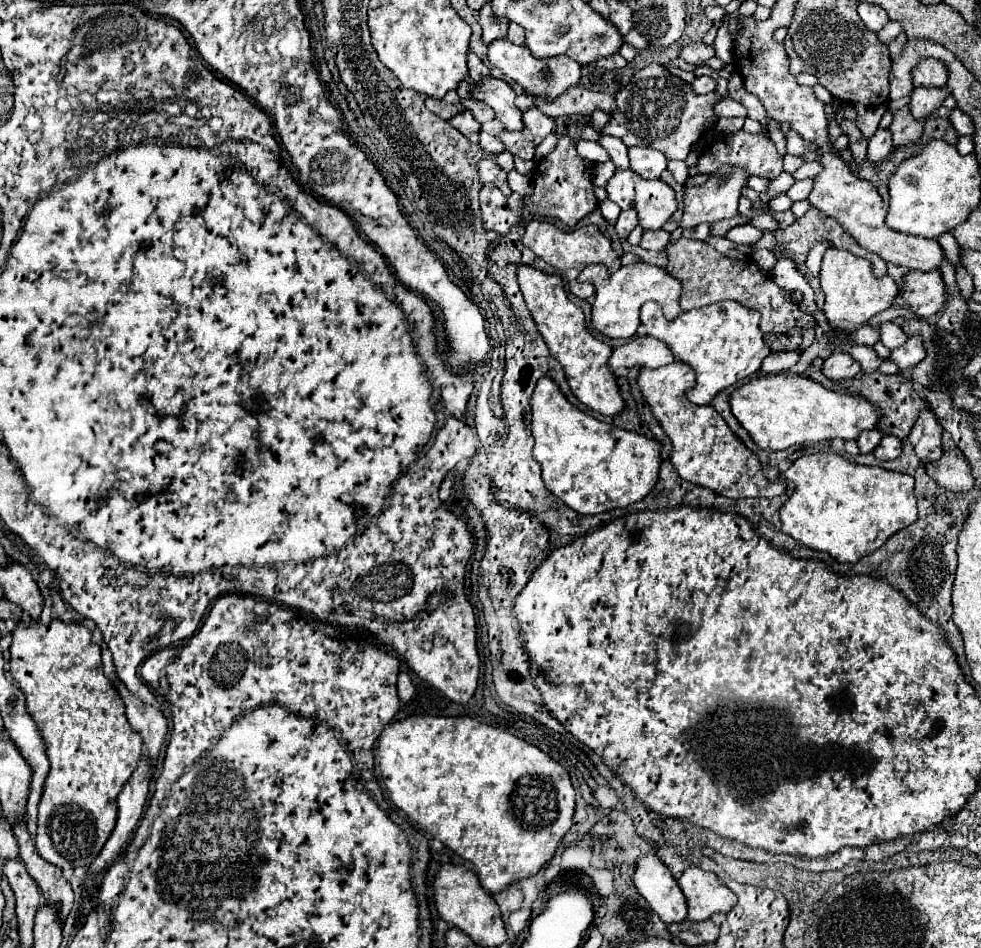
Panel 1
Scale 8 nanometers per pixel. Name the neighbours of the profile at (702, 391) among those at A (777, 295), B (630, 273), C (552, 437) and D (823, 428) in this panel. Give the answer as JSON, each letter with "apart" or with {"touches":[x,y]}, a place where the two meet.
{"A":{"touches":[738,303]},"B":{"touches":[661,310]},"C":"apart","D":{"touches":[743,381]}}

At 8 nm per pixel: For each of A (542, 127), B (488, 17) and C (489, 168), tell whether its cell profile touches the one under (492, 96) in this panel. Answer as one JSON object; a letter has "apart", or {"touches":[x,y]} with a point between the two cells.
{"A":{"touches":[522,120]},"B":"apart","C":"apart"}

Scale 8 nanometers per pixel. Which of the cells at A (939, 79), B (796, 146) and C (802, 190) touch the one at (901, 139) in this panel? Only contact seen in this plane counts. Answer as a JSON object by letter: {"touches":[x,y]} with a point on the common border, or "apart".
{"A":"apart","B":"apart","C":"apart"}

